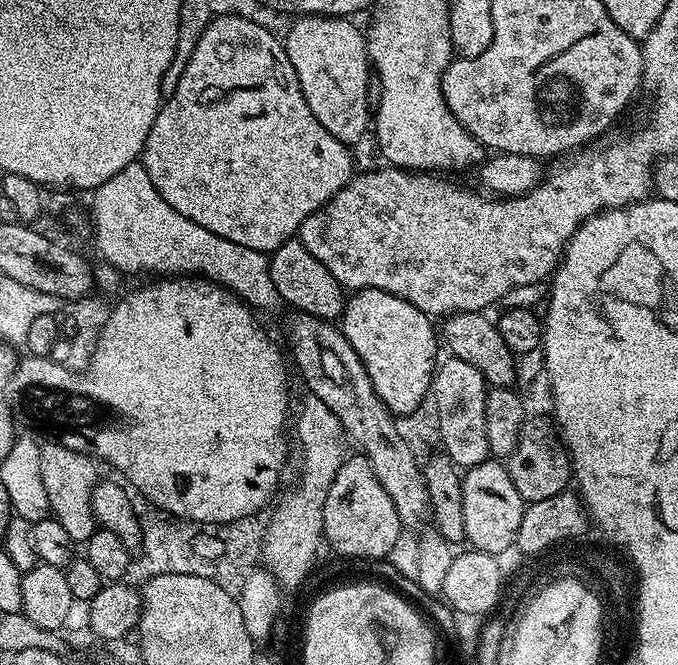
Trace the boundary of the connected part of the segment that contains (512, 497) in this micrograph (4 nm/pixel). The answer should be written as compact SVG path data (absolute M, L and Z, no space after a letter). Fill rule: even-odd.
M489 458L478 466L467 469L462 479L462 511L466 517L465 541L478 552L501 554L508 547L511 549L516 542L526 501L518 494L518 490L514 490L514 482L507 467Z

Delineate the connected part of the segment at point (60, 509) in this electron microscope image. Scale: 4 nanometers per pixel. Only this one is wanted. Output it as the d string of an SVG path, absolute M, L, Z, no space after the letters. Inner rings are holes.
M53 440L40 447L40 472L48 495L51 515L61 522L75 543L85 543L95 532L92 514L92 491L98 483L97 463L89 456L72 451L59 441Z

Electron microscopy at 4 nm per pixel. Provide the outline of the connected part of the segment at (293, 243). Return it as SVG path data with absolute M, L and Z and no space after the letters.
M293 238L282 242L282 246L270 253L268 265L270 282L274 282L274 290L278 290L281 301L285 305L289 304L289 309L305 312L319 320L336 322L343 317L345 288L338 282L338 278L334 278L334 274L330 274L330 270L326 270L326 266L322 266L322 262L318 262L318 258L314 258L314 254L310 254L310 250L306 250L301 240Z

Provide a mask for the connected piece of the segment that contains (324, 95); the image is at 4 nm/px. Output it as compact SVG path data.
M300 16L284 36L284 45L290 64L298 75L299 85L302 86L306 104L314 113L314 118L329 130L334 138L344 144L354 146L370 126L370 113L366 106L366 83L372 71L368 58L367 37L365 33L347 17L332 16Z

